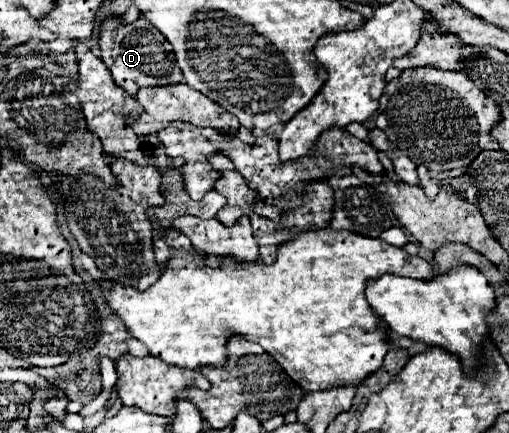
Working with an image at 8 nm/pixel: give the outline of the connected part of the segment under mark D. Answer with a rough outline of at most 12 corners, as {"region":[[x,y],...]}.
{"region":[[102,20],[102,62],[128,94],[182,82],[148,20]]}

